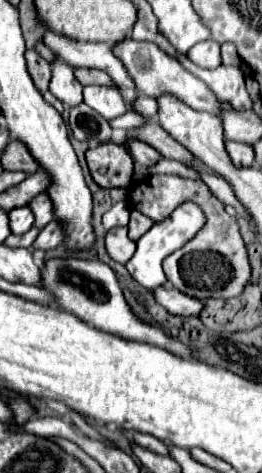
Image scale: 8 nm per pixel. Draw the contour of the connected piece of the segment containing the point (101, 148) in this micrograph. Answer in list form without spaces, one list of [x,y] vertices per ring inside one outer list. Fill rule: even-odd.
[[[114,142],[98,144],[98,148],[86,150],[86,162],[88,162],[94,182],[102,188],[128,188],[128,184],[132,182],[134,160],[132,160],[128,148],[124,148],[124,144],[114,144]]]

